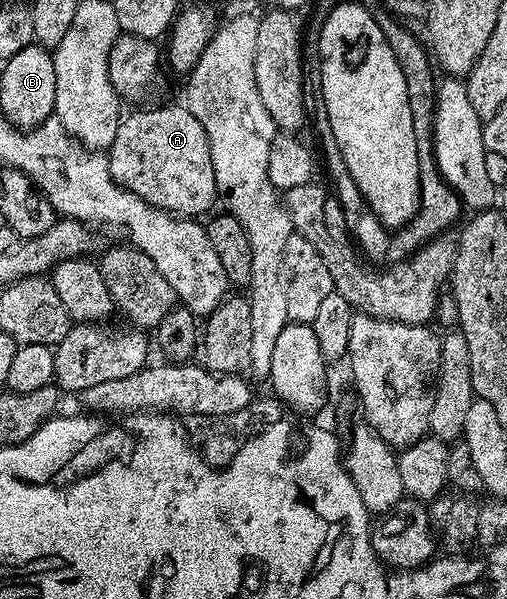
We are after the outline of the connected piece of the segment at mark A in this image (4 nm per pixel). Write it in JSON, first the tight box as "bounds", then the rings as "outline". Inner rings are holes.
{"bounds":[108,104,218,219],"outline":[[[185,104],[162,105],[159,109],[142,109],[139,113],[127,112],[118,123],[116,139],[112,139],[108,150],[108,160],[112,179],[116,184],[140,195],[140,199],[144,199],[149,205],[164,209],[171,215],[194,219],[202,215],[198,213],[209,214],[214,201],[216,205],[218,188],[216,187],[216,175],[212,171],[208,135],[200,119],[196,119],[196,115],[192,115]]]}

